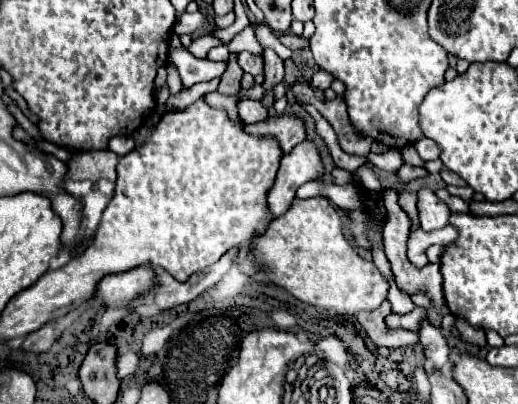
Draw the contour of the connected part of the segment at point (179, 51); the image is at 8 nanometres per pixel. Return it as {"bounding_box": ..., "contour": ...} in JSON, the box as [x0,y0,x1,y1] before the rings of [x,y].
{"bounding_box":[169,46,227,88],"contour":[[[171,46],[169,62],[175,64],[175,68],[179,70],[179,76],[181,76],[181,82],[183,82],[185,88],[189,88],[197,82],[207,82],[211,78],[217,78],[227,68],[227,62],[211,62],[211,60],[205,60],[205,58],[203,60],[195,58],[183,46],[179,46],[179,48]]]}

